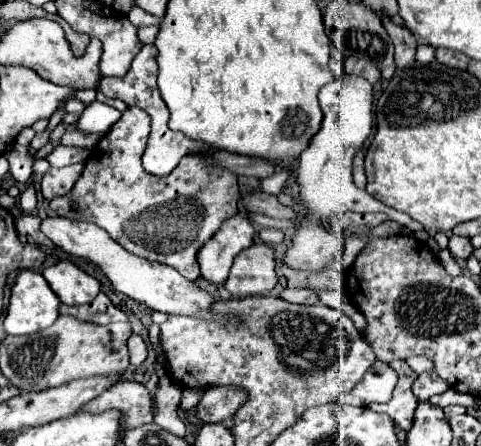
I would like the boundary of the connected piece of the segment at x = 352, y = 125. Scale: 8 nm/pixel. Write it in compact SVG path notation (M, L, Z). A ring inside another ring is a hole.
M344 74L334 82L322 86L318 100L324 112L322 128L312 138L310 148L300 156L298 168L298 186L300 202L306 206L306 218L310 222L300 224L292 236L292 246L284 254L284 264L292 270L310 270L322 272L334 258L342 256L344 240L334 236L330 230L330 220L348 210L356 212L386 212L388 208L374 200L368 192L358 190L352 182L352 158L362 142L370 136L372 130L372 86L362 76Z

